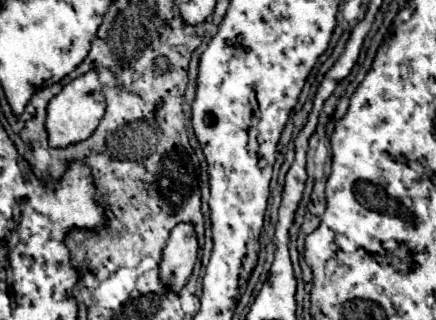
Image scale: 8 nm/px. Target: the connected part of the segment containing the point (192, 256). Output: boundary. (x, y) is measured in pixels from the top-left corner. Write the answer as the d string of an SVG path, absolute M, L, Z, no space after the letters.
M178 224L170 232L168 246L162 252L160 280L174 292L180 292L192 274L198 256L198 240L192 224Z

